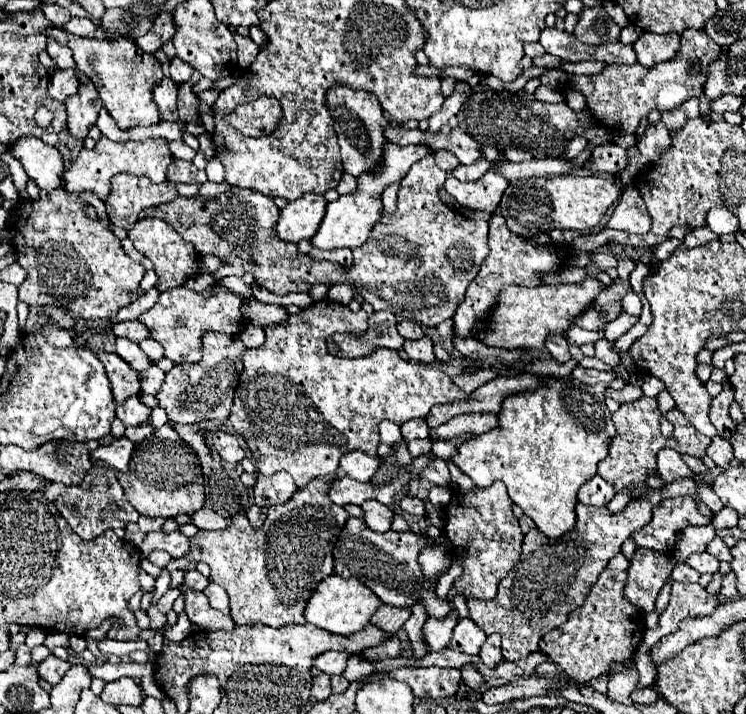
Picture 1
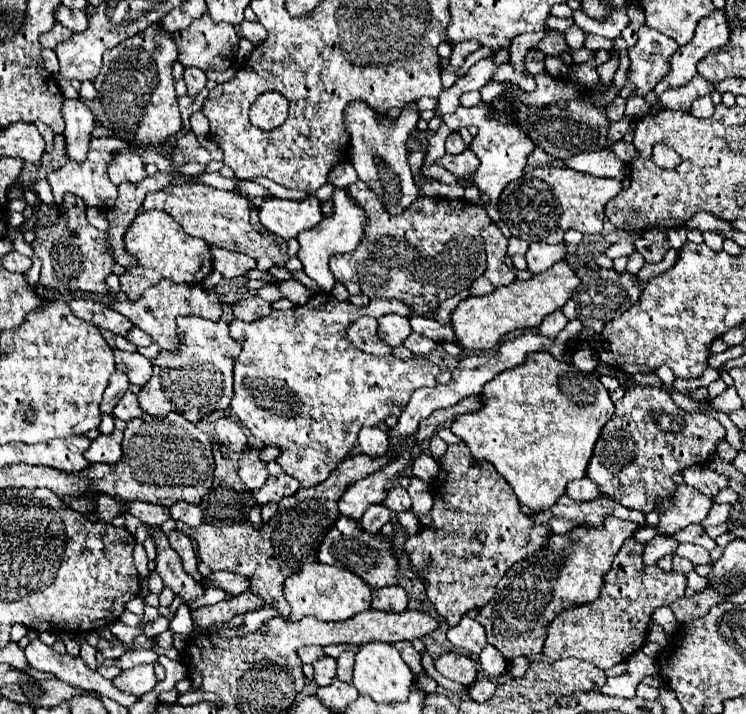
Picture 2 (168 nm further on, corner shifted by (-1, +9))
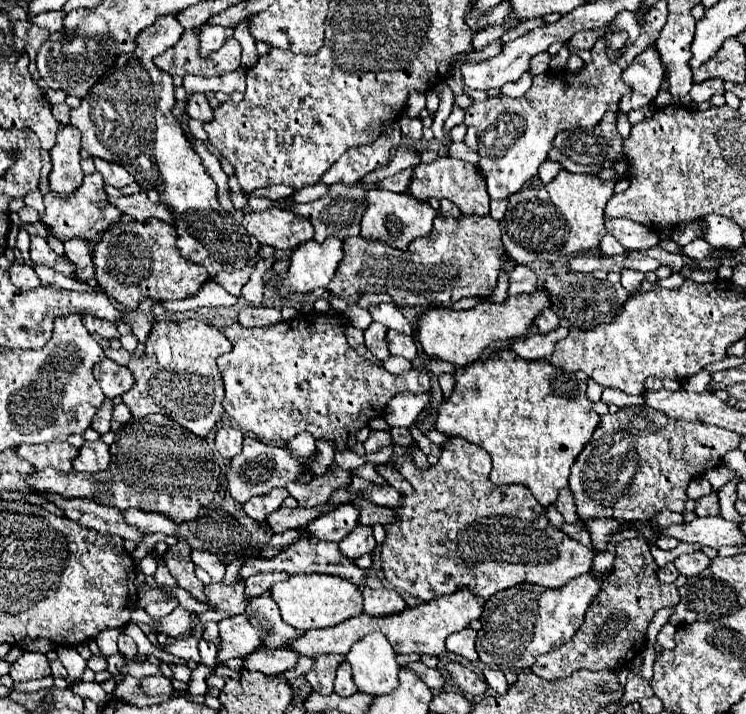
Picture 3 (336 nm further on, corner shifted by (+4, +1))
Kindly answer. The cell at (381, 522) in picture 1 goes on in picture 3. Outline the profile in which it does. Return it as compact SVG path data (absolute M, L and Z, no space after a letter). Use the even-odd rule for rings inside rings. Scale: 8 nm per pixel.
M357 524L339 546L341 546L341 552L353 560L367 552L373 552L373 548L377 546L373 538L373 528L363 528L363 524Z

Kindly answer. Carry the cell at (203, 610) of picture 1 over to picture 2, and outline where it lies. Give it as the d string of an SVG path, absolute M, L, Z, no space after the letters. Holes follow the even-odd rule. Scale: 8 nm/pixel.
M148 526L148 536L156 542L156 572L164 580L164 586L172 588L174 594L180 594L186 604L192 604L198 596L202 596L202 584L194 582L182 568L182 560L176 552L172 552L166 534L158 526Z

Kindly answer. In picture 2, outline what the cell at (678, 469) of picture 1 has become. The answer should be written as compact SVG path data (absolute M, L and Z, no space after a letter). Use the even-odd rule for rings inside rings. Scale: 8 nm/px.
M696 464L696 466L692 466L692 468L686 468L686 470L682 472L682 476L684 476L686 484L694 486L698 492L702 492L702 494L708 496L708 498L716 496L716 494L718 494L722 488L726 488L726 484L728 484L726 476L714 472L708 464L704 464L704 466Z

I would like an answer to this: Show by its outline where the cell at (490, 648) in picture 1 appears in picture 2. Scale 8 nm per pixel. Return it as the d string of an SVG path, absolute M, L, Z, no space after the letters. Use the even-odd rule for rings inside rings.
M486 646L484 652L480 652L480 664L490 676L506 674L506 660L504 660L504 656L500 656L500 652L496 652L496 648L492 648L492 646Z

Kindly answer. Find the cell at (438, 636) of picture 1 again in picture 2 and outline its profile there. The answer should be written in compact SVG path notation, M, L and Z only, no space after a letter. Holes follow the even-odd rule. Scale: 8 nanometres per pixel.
M458 442L448 446L438 464L440 474L432 482L432 524L428 528L422 528L416 536L410 536L404 544L404 552L408 554L410 568L426 584L426 596L436 606L438 616L444 618L448 626L456 626L456 622L468 610L482 608L484 604L488 604L488 600L496 592L496 584L504 578L512 564L524 560L526 556L546 546L550 528L546 524L534 526L534 522L520 510L516 494L512 492L508 482L496 472L496 468L490 462L474 460L466 444Z

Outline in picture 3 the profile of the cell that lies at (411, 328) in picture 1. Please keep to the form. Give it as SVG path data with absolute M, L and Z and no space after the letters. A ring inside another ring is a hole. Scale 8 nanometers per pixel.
M373 322L365 330L365 346L371 350L371 354L379 360L389 358L389 348L387 348L387 326Z

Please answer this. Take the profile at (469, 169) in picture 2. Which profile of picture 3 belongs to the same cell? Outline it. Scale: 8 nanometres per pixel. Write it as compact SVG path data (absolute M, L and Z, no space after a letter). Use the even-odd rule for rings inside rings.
M437 158L431 164L419 164L413 168L413 182L409 184L407 194L411 194L417 200L427 198L447 198L459 206L463 214L487 214L489 212L489 194L485 186L485 178L477 172L475 164L467 164L455 158Z

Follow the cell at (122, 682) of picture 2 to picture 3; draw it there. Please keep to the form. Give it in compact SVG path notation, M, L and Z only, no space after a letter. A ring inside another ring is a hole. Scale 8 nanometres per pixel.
M155 674L155 676L145 676L145 678L141 678L139 688L141 688L141 692L147 694L147 696L159 696L159 694L171 694L171 692L173 692L171 682L169 682L163 674Z

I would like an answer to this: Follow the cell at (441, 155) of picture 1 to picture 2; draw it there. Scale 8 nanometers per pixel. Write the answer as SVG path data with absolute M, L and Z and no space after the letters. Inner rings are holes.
M452 132L452 134L448 136L448 140L446 140L446 152L448 152L448 154L460 154L460 152L464 152L464 150L466 150L464 140L460 138L458 132Z

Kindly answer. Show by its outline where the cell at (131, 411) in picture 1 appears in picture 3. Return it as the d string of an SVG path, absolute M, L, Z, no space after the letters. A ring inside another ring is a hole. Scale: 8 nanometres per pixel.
M117 404L113 410L113 420L111 420L111 430L119 430L123 424L127 424L131 418L131 412L125 404Z

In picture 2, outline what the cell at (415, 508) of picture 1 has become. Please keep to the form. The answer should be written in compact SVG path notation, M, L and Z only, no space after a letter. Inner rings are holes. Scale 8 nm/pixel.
M396 486L396 488L388 490L388 494L386 494L386 498L382 500L382 504L384 504L388 510L404 512L404 510L410 510L412 500L410 500L408 492L406 492L402 486Z

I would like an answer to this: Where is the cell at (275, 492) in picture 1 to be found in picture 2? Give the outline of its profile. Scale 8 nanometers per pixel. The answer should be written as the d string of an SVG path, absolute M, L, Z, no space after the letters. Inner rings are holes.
M280 474L280 476L268 476L266 484L258 490L254 490L254 498L260 506L268 504L268 502L280 502L284 496L292 496L296 490L300 488L300 482L288 474Z

